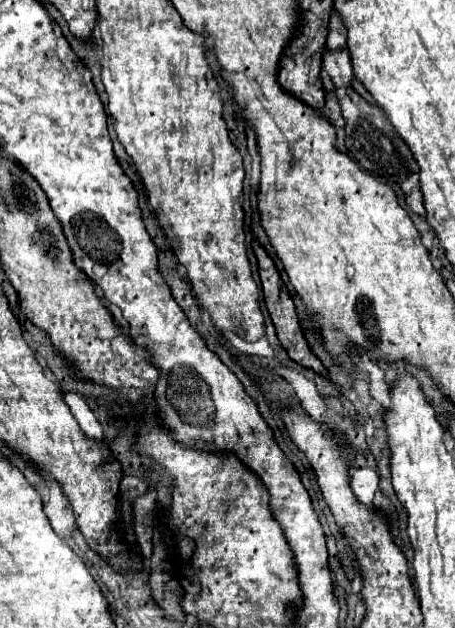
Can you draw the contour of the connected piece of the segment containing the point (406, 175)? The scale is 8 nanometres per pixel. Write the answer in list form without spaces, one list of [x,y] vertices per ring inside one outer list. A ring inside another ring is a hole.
[[[325,48],[323,54],[323,68],[327,70],[327,74],[331,76],[331,80],[335,82],[335,96],[341,104],[341,114],[345,118],[345,146],[349,156],[353,156],[353,160],[367,170],[371,176],[377,178],[385,178],[385,180],[399,180],[401,190],[405,196],[407,206],[417,214],[417,212],[425,212],[423,206],[423,196],[419,190],[419,166],[409,150],[409,146],[403,142],[403,138],[395,132],[395,128],[391,126],[389,118],[385,116],[385,112],[379,106],[373,106],[369,102],[365,102],[349,84],[353,78],[353,68],[351,68],[351,58],[347,48],[341,50],[329,50]]]

